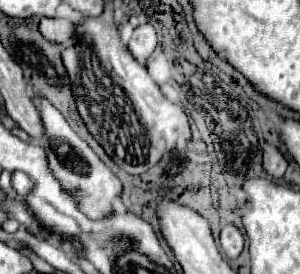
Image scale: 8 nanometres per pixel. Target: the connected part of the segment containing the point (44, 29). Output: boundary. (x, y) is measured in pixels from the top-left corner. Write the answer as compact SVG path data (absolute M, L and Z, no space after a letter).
M44 17L44 19L40 19L38 29L52 43L66 43L72 39L74 23L70 19L48 19L48 17Z

